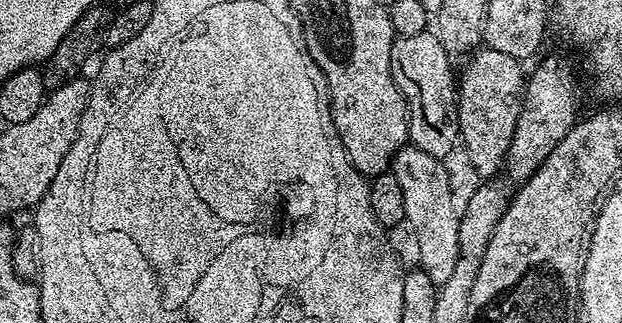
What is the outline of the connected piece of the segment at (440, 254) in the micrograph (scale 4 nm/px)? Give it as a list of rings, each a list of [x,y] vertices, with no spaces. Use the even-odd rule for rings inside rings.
[[[412,145],[398,149],[391,164],[391,173],[403,188],[405,223],[411,230],[417,231],[420,270],[431,277],[437,288],[450,280],[459,254],[459,203],[457,205],[453,200],[453,183],[449,180],[449,171],[445,166],[442,160],[431,157],[431,153],[423,153],[423,149]]]

